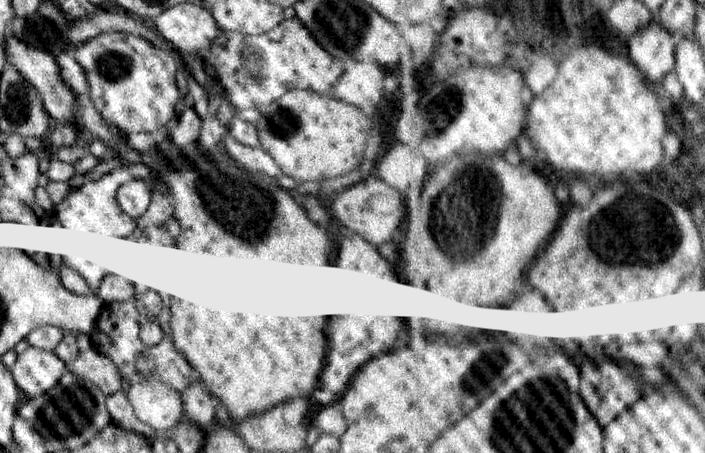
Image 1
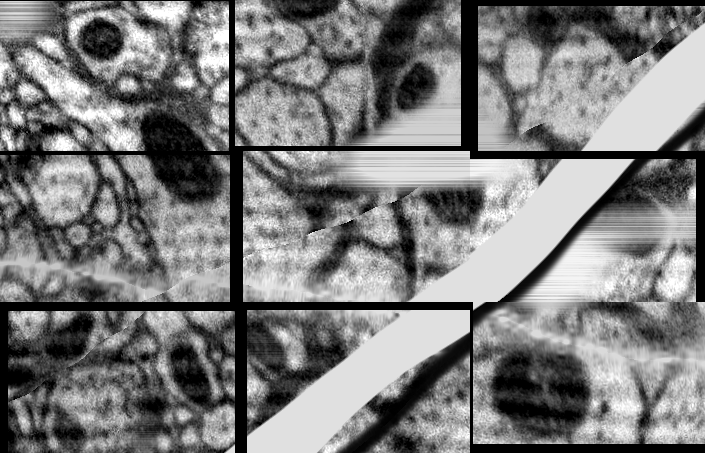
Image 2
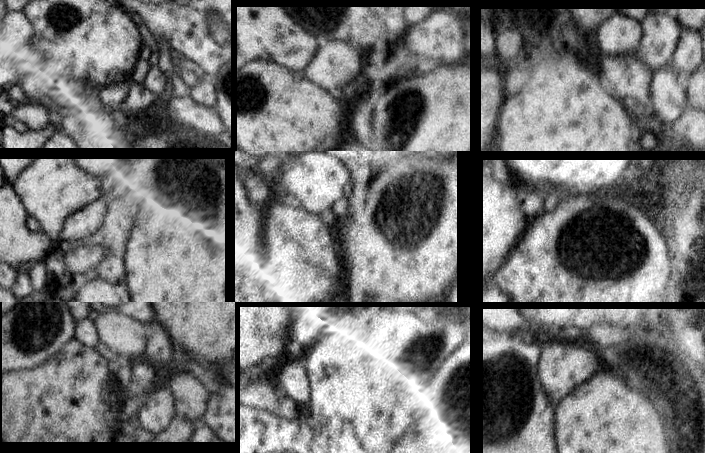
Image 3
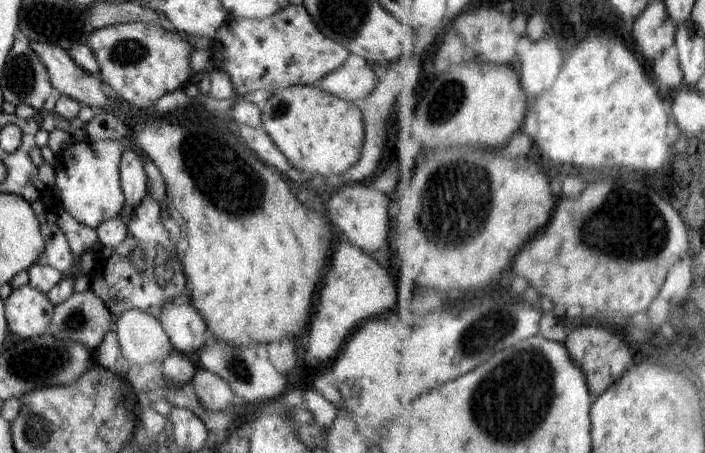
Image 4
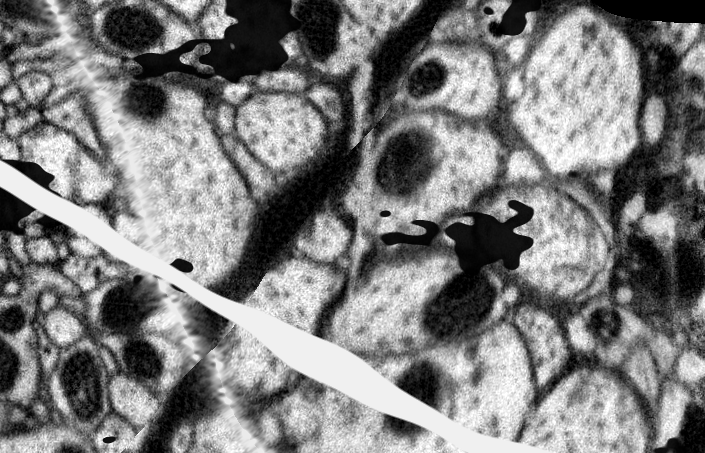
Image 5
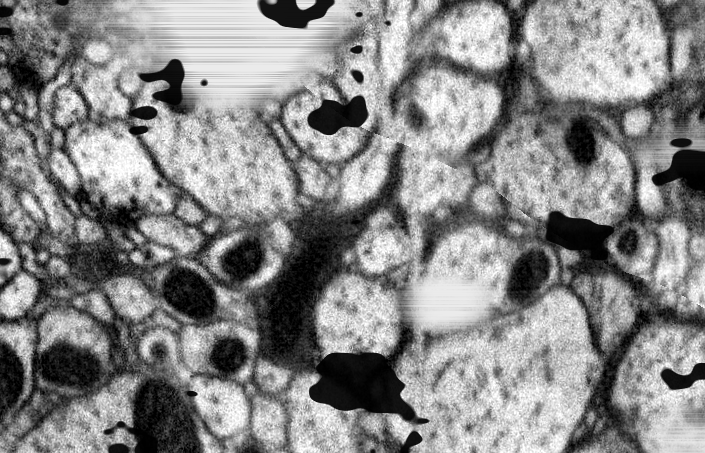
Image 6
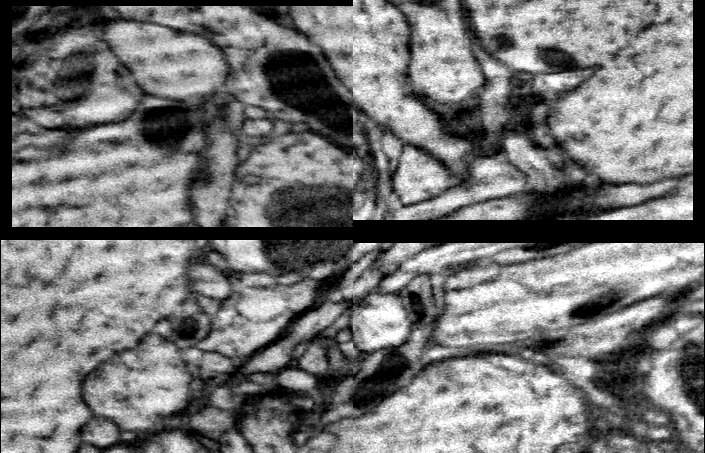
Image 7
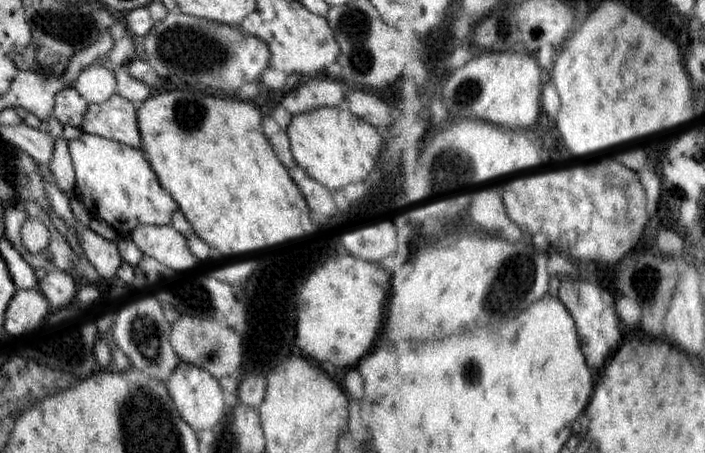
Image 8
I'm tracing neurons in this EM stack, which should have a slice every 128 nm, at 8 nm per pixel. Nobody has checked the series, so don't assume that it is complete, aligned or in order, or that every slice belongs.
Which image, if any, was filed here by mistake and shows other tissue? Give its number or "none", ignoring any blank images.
7

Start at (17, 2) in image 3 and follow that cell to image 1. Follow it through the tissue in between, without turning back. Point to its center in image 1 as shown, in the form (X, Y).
(80, 31)

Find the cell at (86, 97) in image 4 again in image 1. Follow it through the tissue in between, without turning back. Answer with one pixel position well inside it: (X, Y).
(41, 68)

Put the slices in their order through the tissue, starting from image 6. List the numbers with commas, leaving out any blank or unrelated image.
6, 8, 5, 2, 4, 1, 3

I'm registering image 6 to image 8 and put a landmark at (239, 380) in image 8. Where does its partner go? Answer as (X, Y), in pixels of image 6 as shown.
(262, 391)

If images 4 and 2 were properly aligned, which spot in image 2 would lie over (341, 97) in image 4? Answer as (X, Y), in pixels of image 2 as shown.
(302, 89)

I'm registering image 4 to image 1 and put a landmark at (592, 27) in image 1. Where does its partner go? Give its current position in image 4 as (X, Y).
(592, 30)

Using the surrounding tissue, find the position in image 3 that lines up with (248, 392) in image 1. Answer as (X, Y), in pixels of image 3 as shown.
(214, 319)

